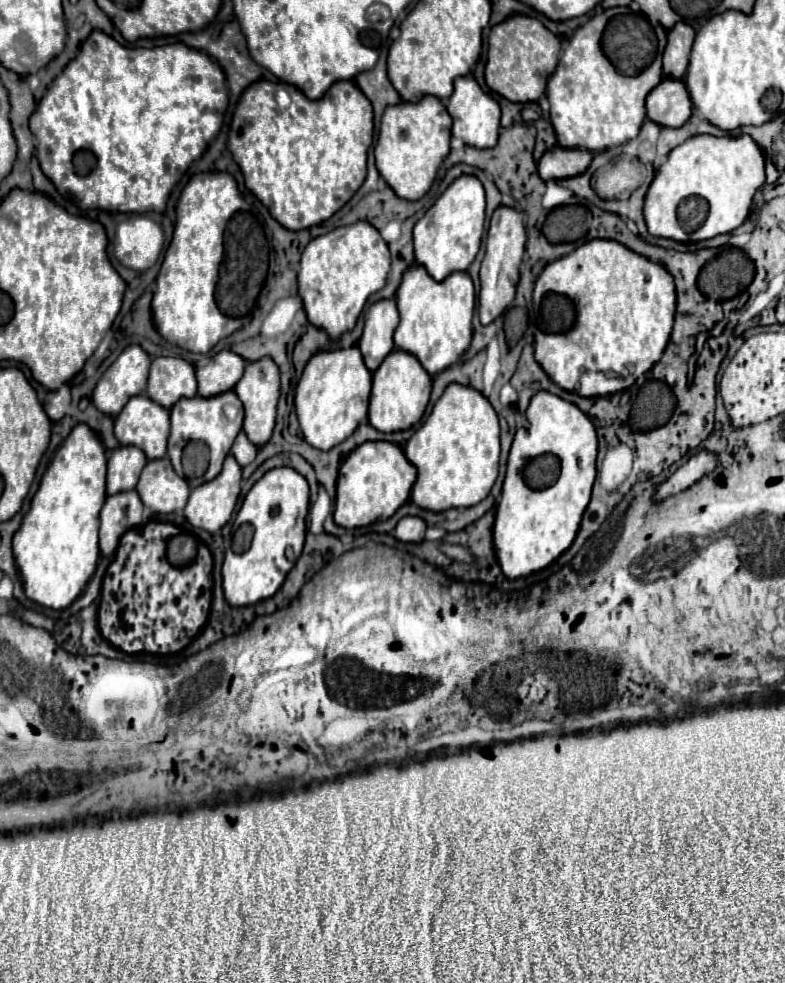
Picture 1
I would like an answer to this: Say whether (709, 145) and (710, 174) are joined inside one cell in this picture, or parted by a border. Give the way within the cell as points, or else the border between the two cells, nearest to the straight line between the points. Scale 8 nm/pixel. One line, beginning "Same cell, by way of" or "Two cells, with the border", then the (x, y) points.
Same cell, by way of (710, 160)

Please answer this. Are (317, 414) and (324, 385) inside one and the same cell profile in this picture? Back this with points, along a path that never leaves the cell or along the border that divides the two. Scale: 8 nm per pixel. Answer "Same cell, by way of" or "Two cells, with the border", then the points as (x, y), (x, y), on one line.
Same cell, by way of (327, 398)

